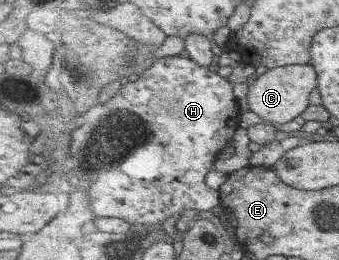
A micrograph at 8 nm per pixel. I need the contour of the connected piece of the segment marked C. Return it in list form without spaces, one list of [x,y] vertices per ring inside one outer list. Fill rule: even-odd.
[[[312,64],[288,65],[268,69],[258,78],[250,80],[248,92],[248,107],[250,112],[256,113],[261,121],[272,123],[288,123],[296,117],[301,117],[310,107],[310,95],[319,87],[318,72]]]

